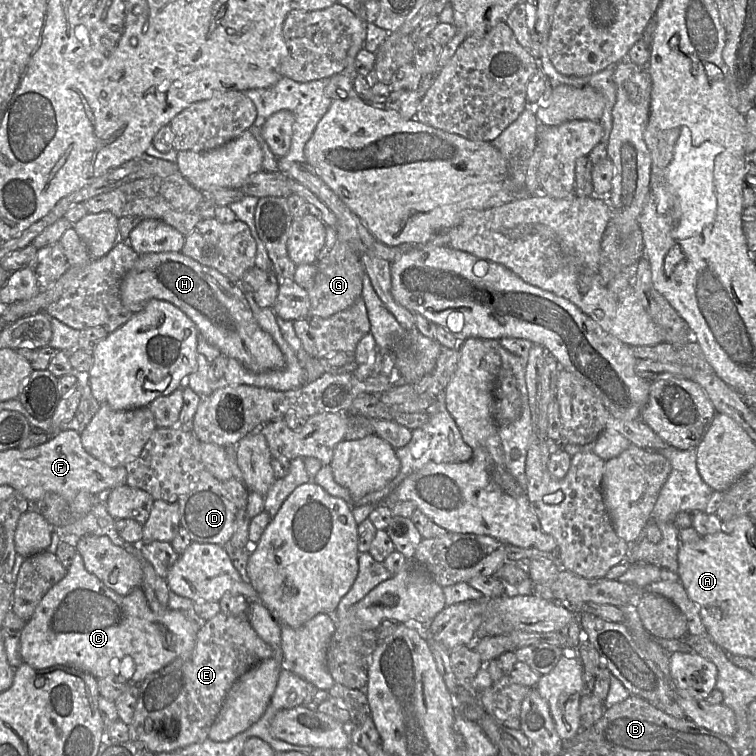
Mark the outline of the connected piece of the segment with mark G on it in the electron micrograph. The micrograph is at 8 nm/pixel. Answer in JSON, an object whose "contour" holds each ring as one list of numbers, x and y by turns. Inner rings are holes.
{"contour":[[307,162,292,163,285,173,301,185,308,188,319,198,337,217,337,240,329,250,326,257,317,261,317,274,313,287,308,290,310,317,327,318,350,307,362,292,362,277,365,273,360,254,375,255,389,263,406,248,402,246,391,247,379,242,366,228,362,220,352,212,348,206,331,190,318,175,316,169]]}

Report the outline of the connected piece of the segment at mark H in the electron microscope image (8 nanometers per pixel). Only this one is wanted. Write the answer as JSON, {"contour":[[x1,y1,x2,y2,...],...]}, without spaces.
{"contour":[[160,252,140,254,124,276,120,286,122,305,133,314,144,309,151,299,170,302,182,310,196,325,198,332,210,344,217,347,221,354,238,360,245,368,259,373,282,369,286,359,269,333,264,331,255,320,245,299,239,281,232,281,218,270,204,266,181,252]]}

